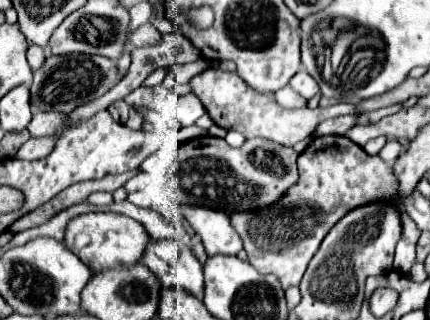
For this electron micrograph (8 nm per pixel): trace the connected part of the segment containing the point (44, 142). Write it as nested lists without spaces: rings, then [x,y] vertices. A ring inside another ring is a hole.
[[[32,137],[32,139],[28,139],[20,147],[20,151],[16,153],[16,157],[18,159],[28,159],[28,161],[42,159],[42,157],[46,157],[52,151],[54,143],[56,143],[56,137]]]

